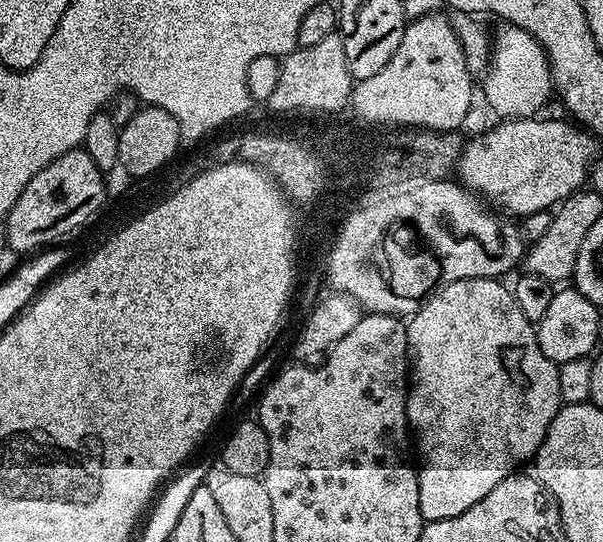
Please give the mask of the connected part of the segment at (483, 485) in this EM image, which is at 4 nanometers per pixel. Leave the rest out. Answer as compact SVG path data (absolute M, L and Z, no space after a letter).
M465 279L456 281L447 287L439 287L438 292L423 305L415 315L409 316L406 323L406 346L408 348L408 390L406 393L406 420L410 422L413 442L416 444L416 455L420 460L418 467L418 488L420 489L420 513L426 523L444 521L460 517L464 509L472 509L476 501L488 497L500 481L519 470L521 463L529 464L540 449L558 408L563 406L560 397L558 369L554 362L544 353L538 344L538 333L535 324L521 311L514 300L514 292L505 282L496 279Z

